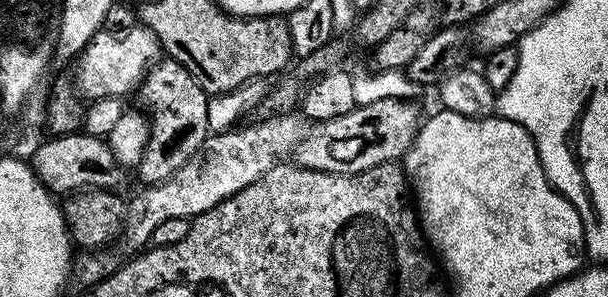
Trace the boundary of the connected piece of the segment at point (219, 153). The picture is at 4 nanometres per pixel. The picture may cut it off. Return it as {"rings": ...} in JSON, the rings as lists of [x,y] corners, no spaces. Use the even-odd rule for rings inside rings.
{"rings":[[[272,115],[268,121],[255,125],[231,128],[225,132],[211,132],[202,145],[201,153],[184,163],[160,185],[139,188],[139,193],[128,201],[128,216],[124,234],[130,240],[131,250],[138,251],[151,244],[152,231],[164,219],[191,219],[219,205],[224,199],[244,191],[256,179],[260,179],[272,167],[285,162],[308,132],[308,125],[298,115]],[[306,124],[306,125],[305,125]]]}

